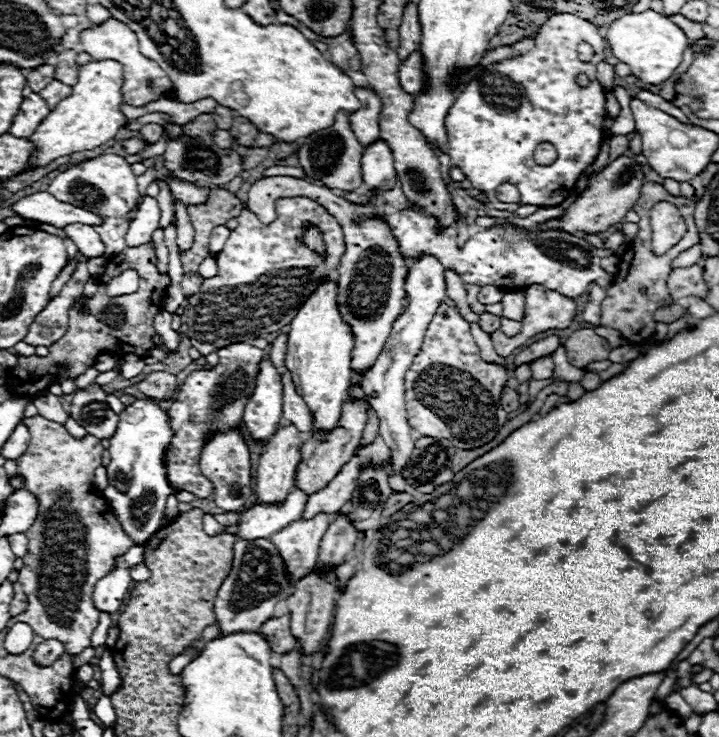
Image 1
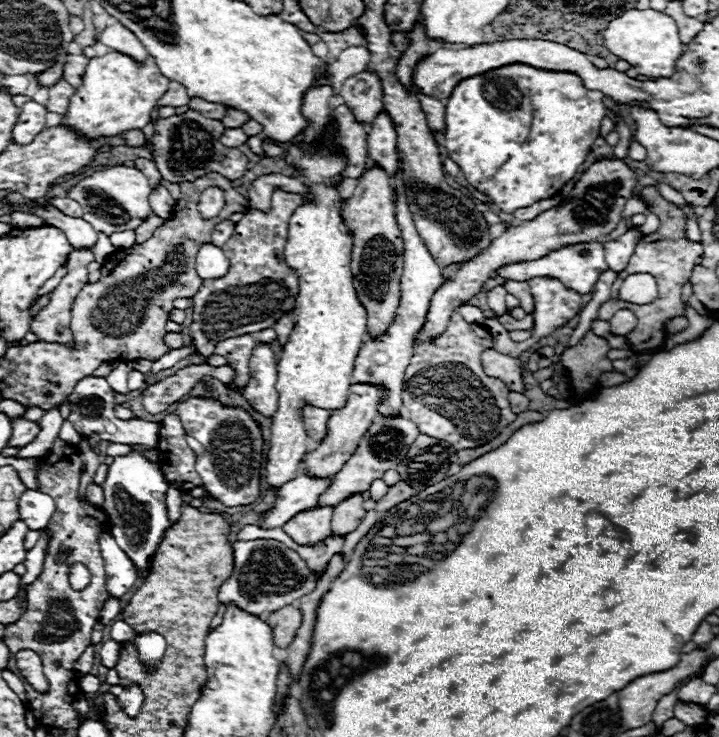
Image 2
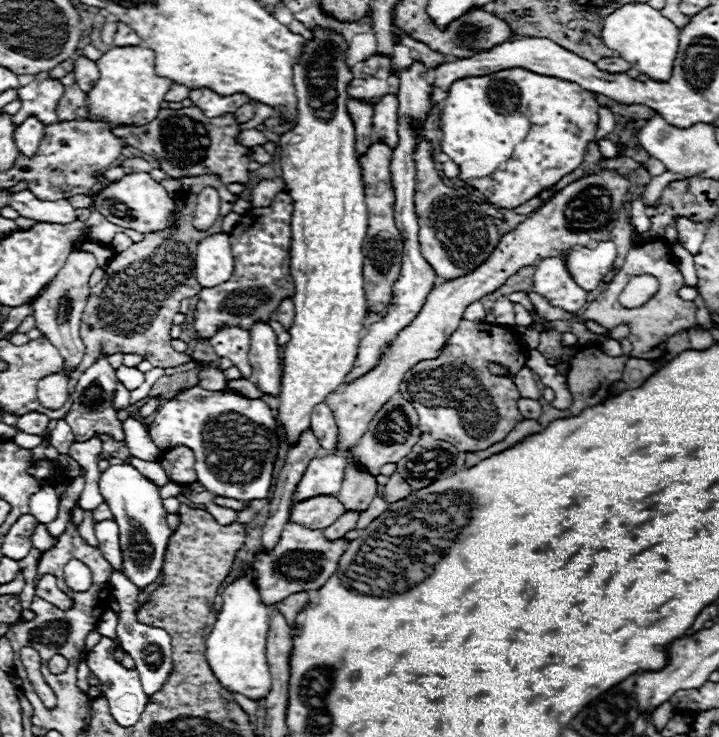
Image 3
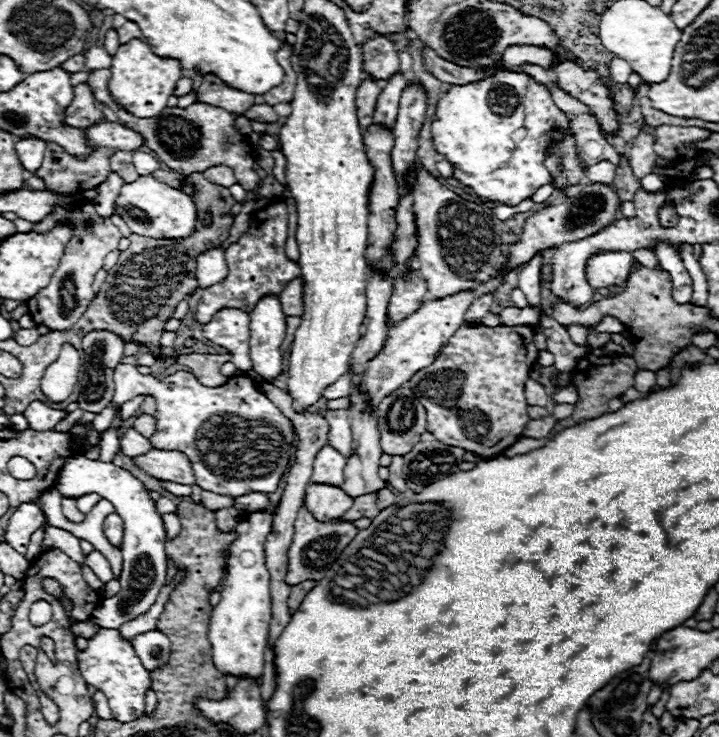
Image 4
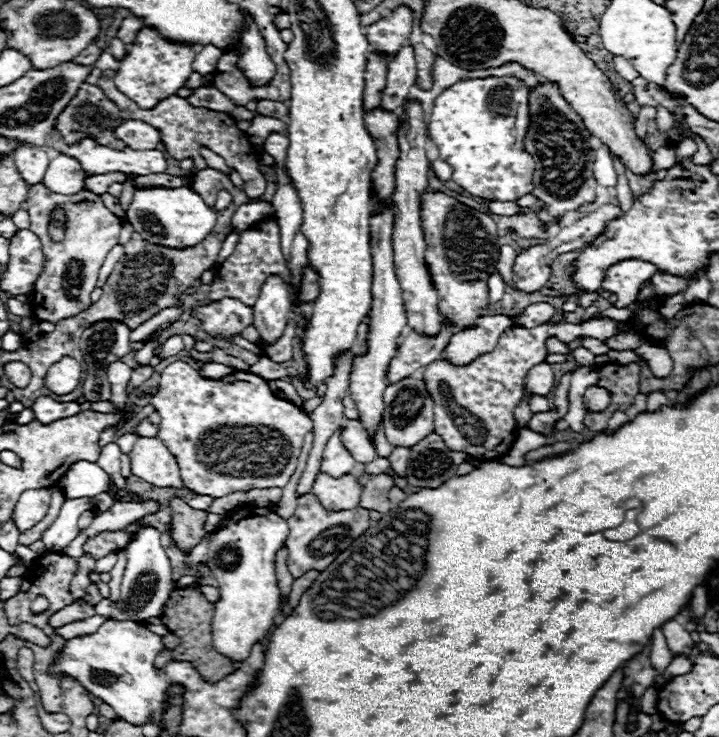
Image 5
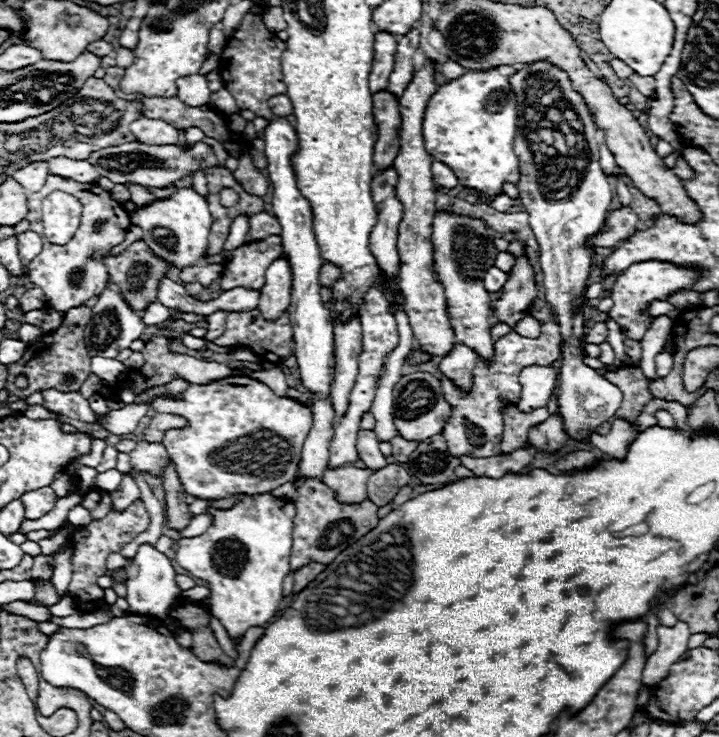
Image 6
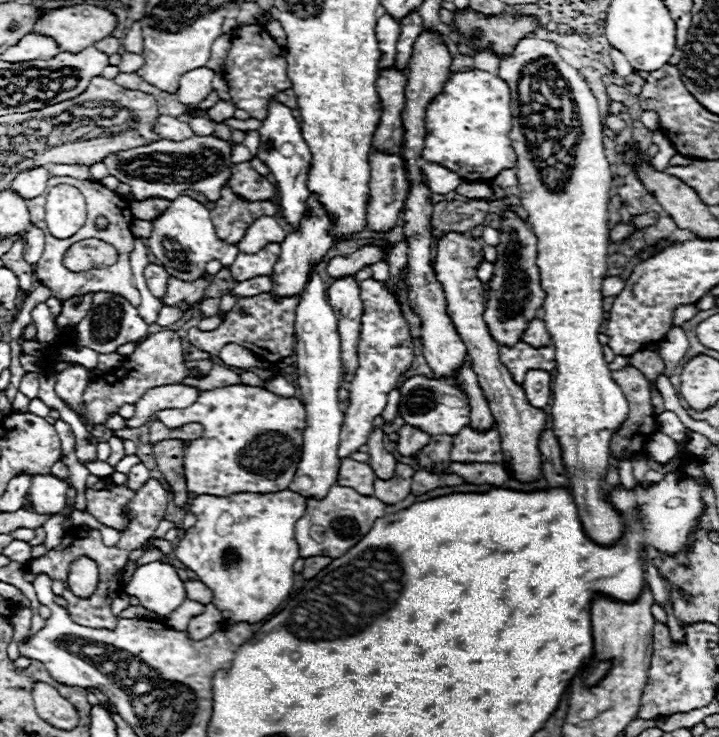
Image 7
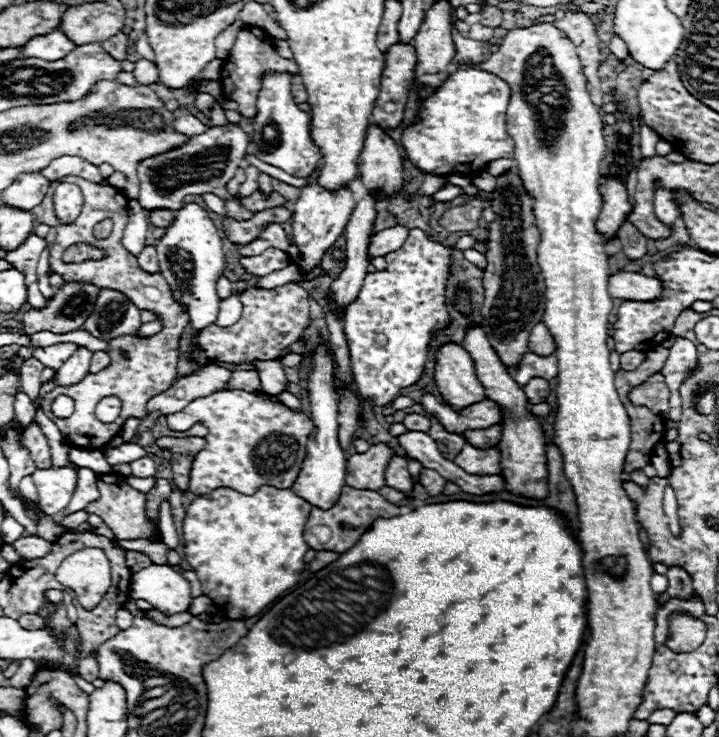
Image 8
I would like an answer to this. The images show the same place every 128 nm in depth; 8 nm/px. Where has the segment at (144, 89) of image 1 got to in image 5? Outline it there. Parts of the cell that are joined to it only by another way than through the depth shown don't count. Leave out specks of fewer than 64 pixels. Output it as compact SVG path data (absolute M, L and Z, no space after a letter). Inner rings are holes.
M128 16L124 18L120 30L118 30L118 38L124 42L124 44L132 44L136 40L136 34L140 32L140 28L144 26L142 18L136 18L136 16Z

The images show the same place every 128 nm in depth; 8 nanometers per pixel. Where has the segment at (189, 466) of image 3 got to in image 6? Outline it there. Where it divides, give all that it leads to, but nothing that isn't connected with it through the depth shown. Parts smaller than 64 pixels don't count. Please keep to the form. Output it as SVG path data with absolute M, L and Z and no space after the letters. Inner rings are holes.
M138 442L130 452L130 466L136 472L148 470L154 474L162 474L162 466L166 464L166 448L156 442Z

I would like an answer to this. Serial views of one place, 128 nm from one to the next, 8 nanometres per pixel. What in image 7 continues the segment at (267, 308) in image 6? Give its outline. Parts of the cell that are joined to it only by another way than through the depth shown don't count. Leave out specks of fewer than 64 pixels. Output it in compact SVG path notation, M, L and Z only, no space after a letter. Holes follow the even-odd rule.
M310 194L306 206L308 206L308 210L304 212L304 216L300 220L298 230L290 230L288 236L284 238L282 254L280 254L280 258L276 262L276 268L272 272L272 278L274 278L272 292L278 294L278 296L290 296L290 294L302 292L306 288L306 284L308 284L310 272L322 262L322 258L334 246L334 238L328 234L328 230L334 226L334 222L328 216L326 208L318 202L318 196Z

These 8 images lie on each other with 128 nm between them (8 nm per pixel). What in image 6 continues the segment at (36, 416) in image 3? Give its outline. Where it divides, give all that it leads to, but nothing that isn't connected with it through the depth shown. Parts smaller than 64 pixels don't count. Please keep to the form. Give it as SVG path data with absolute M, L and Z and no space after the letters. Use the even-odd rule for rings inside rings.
M56 388L44 390L44 406L60 416L80 420L86 424L96 424L98 414L88 406L88 400L78 392L60 392Z

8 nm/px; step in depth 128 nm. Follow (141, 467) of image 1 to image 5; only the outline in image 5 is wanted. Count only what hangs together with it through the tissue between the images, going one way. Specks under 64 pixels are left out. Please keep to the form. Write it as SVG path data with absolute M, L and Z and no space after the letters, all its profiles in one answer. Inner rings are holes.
M76 462L76 466L70 466L64 474L60 486L66 498L94 498L102 492L118 492L114 484L108 488L108 482L110 476L96 462ZM142 526L130 540L128 544L128 564L124 570L124 578L122 578L122 594L118 602L110 602L110 600L100 600L94 610L96 614L112 614L114 620L148 620L148 618L156 618L162 614L164 604L170 598L170 592L176 588L174 580L172 580L172 566L170 560L164 552L164 548L160 546L160 532L156 528L146 528Z

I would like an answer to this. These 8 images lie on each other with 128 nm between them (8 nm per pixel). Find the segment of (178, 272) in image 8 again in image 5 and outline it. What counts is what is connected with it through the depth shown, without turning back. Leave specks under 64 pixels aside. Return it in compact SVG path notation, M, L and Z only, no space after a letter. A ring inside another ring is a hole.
M150 188L150 190L136 190L134 202L126 212L126 220L146 238L150 244L166 246L166 248L192 248L200 244L210 232L216 222L217 211L223 210L232 203L232 196L226 190L217 194L217 201L213 208L206 206L206 202L194 190L182 188ZM250 202L250 204L242 204L234 218L232 218L232 228L236 232L244 232L250 230L256 222L260 222L262 218L272 216L272 206L268 202Z

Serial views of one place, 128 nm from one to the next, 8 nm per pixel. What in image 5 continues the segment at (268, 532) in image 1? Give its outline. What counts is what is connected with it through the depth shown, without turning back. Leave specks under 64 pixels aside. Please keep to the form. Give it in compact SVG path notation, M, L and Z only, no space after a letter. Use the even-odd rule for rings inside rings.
M340 430L336 434L332 434L332 438L326 442L324 454L322 454L322 466L320 470L338 478L342 474L348 474L354 468L356 460L350 456L350 452L344 448L342 440L340 440Z

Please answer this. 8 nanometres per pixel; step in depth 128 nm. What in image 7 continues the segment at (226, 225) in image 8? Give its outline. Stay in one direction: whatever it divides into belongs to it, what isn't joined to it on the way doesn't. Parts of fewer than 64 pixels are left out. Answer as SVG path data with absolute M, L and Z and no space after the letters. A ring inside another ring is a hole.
M226 186L210 214L216 226L216 236L224 242L238 244L256 218L278 216L280 206L274 202L240 202L240 198Z

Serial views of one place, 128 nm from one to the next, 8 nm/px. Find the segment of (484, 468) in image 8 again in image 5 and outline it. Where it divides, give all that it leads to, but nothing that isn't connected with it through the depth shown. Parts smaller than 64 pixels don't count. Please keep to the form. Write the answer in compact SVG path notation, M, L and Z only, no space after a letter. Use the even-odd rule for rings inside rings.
M592 318L584 324L570 324L570 322L550 324L548 322L548 324L542 324L536 328L514 326L514 328L508 328L500 336L500 340L492 352L482 354L470 366L452 368L450 364L446 364L442 360L428 364L422 378L426 380L426 388L434 400L434 422L436 422L434 432L444 438L446 446L450 450L464 452L478 460L494 460L494 458L504 456L510 450L516 430L518 430L512 412L524 394L524 376L532 366L542 364L546 360L546 356L548 356L546 340L550 336L556 336L564 344L570 344L578 336L594 336L600 340L608 340L620 332L634 334L636 330L630 324L624 330L620 330L618 322L610 320L610 318L608 320ZM462 408L482 420L486 438L480 438L480 432L468 432L468 418L462 418Z

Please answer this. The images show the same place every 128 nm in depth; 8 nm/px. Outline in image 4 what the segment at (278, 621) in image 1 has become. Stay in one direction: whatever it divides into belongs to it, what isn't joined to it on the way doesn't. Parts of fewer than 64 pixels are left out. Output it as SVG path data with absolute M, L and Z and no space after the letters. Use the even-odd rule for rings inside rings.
M300 582L300 586L292 586L292 592L290 592L290 596L288 596L288 608L292 610L292 614L300 608L304 596L314 588L314 584L316 584L316 582Z

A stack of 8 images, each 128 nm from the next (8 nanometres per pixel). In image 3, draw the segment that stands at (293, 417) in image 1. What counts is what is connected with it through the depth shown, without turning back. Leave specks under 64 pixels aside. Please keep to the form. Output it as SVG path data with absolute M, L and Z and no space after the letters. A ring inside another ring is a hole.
M322 402L312 410L312 430L322 448L334 450L338 446L338 428L328 404Z

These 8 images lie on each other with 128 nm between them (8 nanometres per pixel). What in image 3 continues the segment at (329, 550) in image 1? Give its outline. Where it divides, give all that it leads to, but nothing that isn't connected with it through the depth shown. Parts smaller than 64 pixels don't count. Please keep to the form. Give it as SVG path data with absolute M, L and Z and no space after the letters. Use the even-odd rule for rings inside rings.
M348 456L346 460L348 464L344 470L342 490L336 496L346 506L346 510L366 510L372 498L378 494L378 482L370 472L358 468L352 456Z

